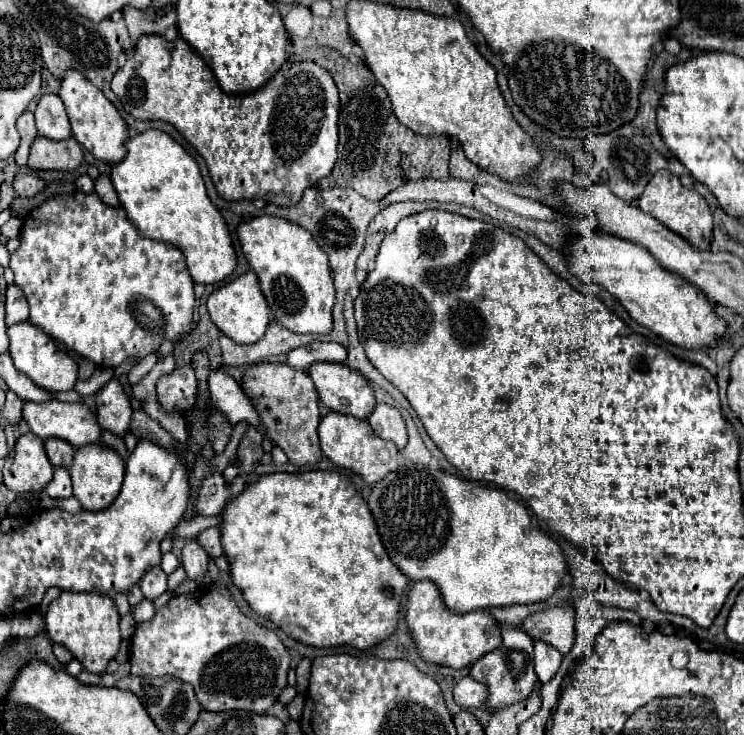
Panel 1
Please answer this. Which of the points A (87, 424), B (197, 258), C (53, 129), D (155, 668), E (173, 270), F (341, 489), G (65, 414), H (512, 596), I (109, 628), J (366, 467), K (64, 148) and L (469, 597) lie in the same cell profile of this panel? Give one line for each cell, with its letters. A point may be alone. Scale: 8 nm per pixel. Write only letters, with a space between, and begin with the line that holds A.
A G
B
C
D
E
F
H L
I
J
K

